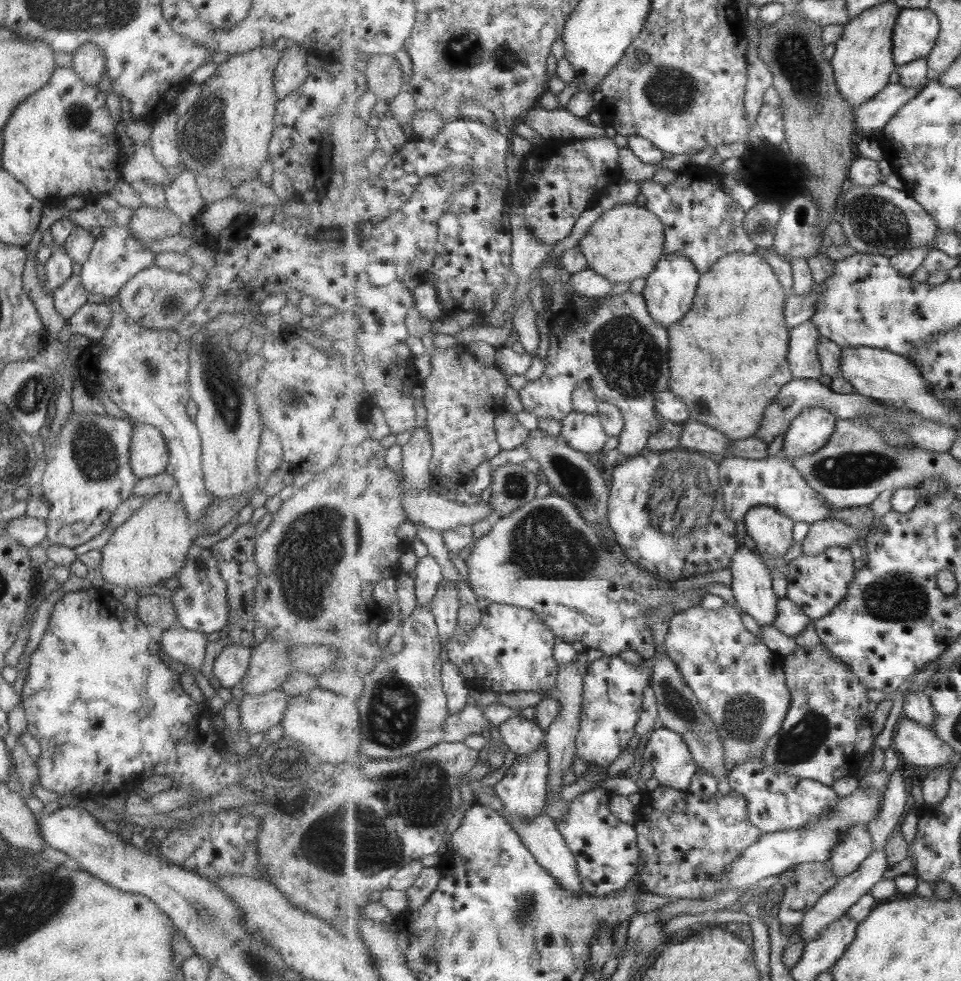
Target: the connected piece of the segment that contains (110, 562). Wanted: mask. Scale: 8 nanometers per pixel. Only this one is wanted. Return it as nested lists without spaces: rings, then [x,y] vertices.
[[[157,492],[157,494],[153,494],[151,496],[147,497],[147,502],[143,504],[141,508],[137,508],[123,524],[120,526],[117,526],[113,534],[110,535],[107,542],[105,542],[105,546],[100,549],[101,553],[101,559],[98,570],[101,572],[101,577],[103,577],[103,582],[105,583],[111,583],[115,584],[117,586],[127,586],[130,590],[136,590],[136,588],[139,588],[139,586],[145,586],[154,589],[155,587],[159,585],[163,585],[163,580],[165,581],[164,585],[166,584],[166,580],[168,579],[168,585],[171,583],[171,579],[174,578],[175,574],[177,574],[177,570],[181,570],[183,568],[183,562],[185,562],[185,556],[187,549],[189,549],[189,546],[191,546],[193,540],[192,531],[190,529],[190,522],[188,521],[188,518],[186,517],[186,512],[184,511],[184,508],[175,502],[173,504],[173,500],[170,498],[170,493],[168,492]]]

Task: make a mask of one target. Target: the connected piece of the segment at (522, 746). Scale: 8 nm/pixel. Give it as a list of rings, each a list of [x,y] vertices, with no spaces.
[[[522,715],[507,719],[497,730],[501,740],[517,755],[528,755],[535,752],[545,741],[546,731],[535,720]]]

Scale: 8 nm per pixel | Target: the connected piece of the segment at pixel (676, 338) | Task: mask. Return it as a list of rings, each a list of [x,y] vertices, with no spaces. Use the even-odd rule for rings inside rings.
[[[756,252],[753,254],[731,253],[721,257],[710,268],[709,272],[702,275],[696,298],[697,300],[695,300],[689,316],[685,316],[685,320],[681,320],[681,324],[673,324],[673,328],[668,328],[668,331],[671,332],[671,372],[673,372],[671,382],[669,382],[669,384],[673,384],[673,388],[669,388],[669,391],[675,392],[677,396],[681,396],[685,400],[685,404],[687,404],[687,408],[689,408],[689,412],[695,420],[721,431],[731,440],[736,441],[755,436],[756,432],[760,430],[766,408],[773,404],[774,400],[771,400],[771,398],[776,399],[781,389],[794,379],[788,359],[790,349],[789,328],[787,328],[787,322],[785,322],[785,304],[788,295],[784,291],[784,285],[781,284],[780,277],[777,276],[772,265],[763,256],[757,256]]]

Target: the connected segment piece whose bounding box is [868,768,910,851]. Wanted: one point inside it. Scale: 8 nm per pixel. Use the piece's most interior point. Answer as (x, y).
(894, 808)

